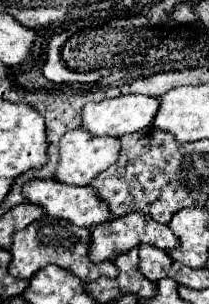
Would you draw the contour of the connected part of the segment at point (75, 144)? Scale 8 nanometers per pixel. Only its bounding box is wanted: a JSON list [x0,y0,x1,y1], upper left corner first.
[55,129,119,185]

